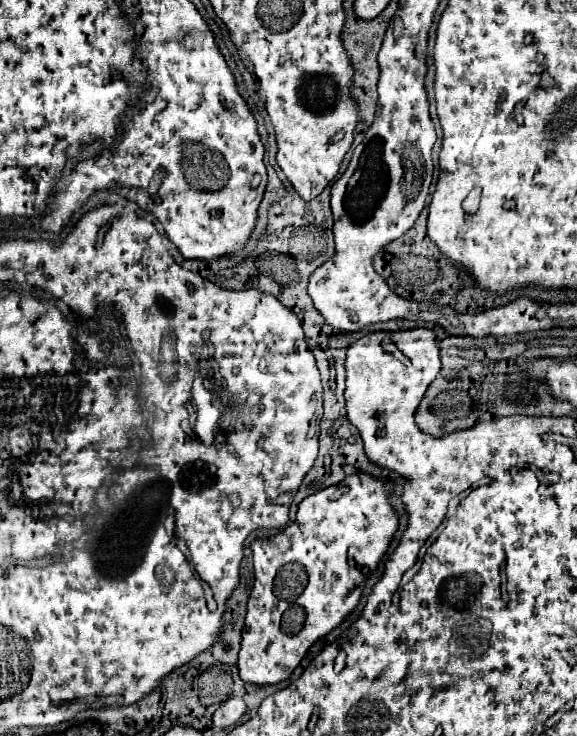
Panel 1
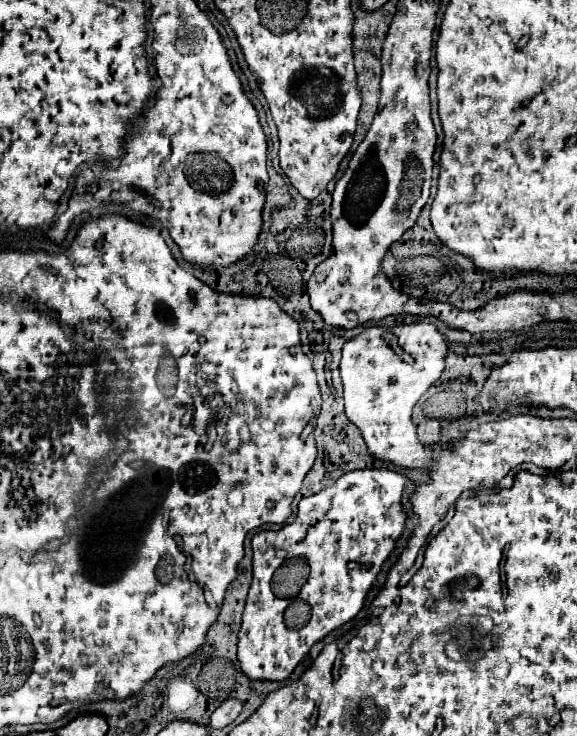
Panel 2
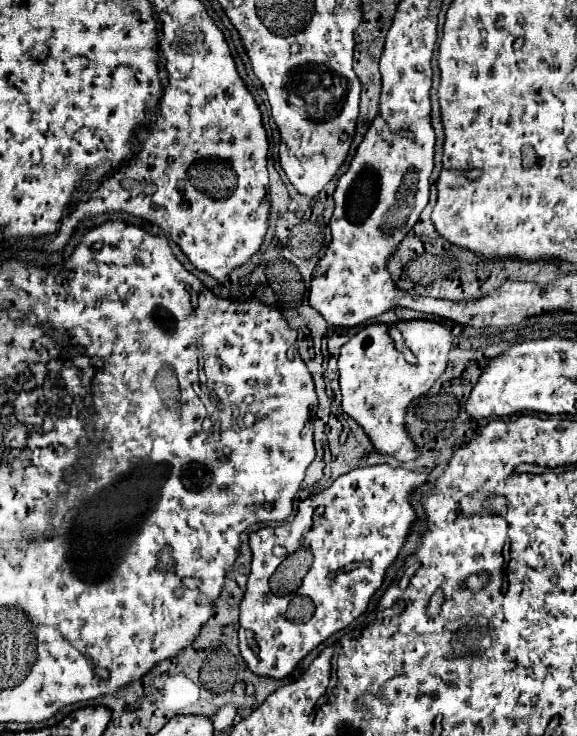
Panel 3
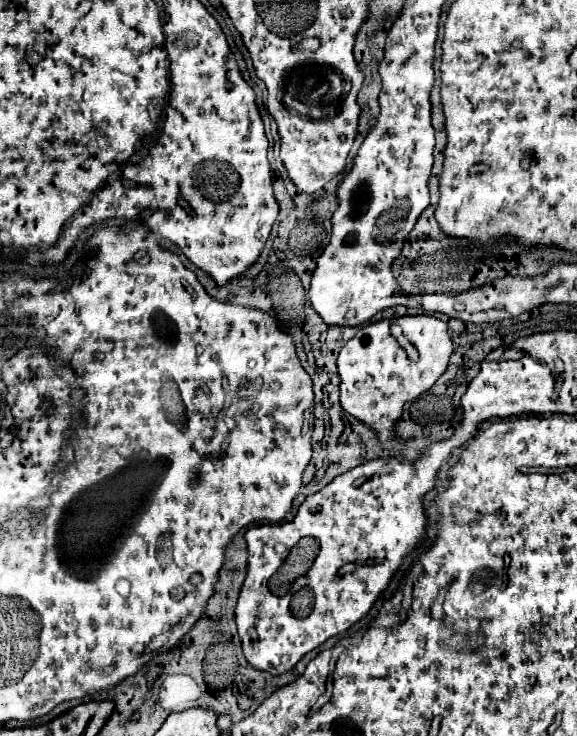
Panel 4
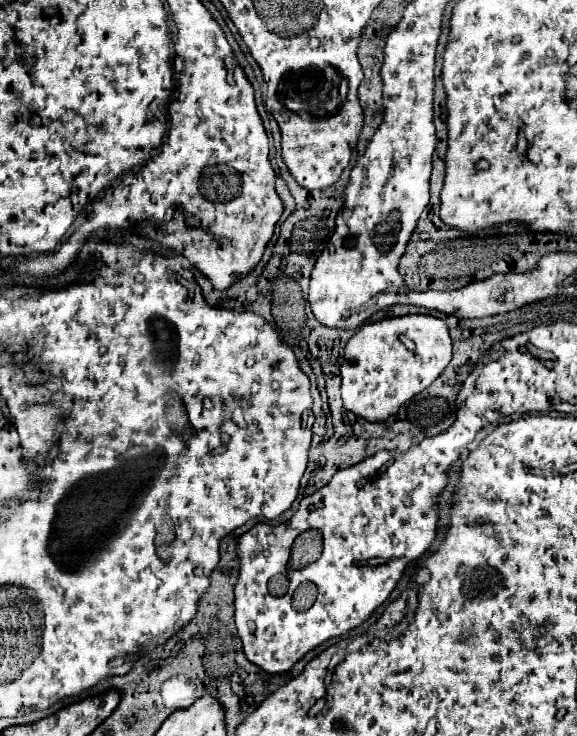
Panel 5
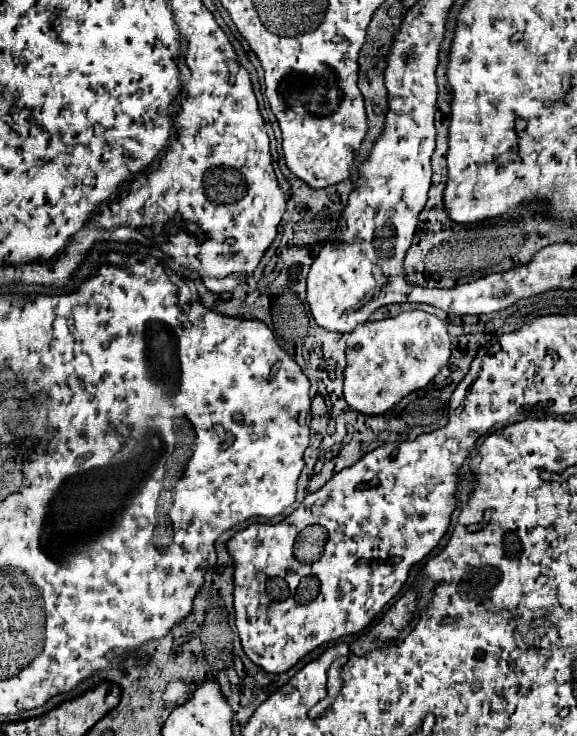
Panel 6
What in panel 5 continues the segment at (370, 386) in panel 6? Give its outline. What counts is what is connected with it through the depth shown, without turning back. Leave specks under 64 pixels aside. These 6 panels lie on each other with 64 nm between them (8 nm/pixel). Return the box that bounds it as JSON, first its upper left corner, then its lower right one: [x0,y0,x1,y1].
[340,314,452,422]

